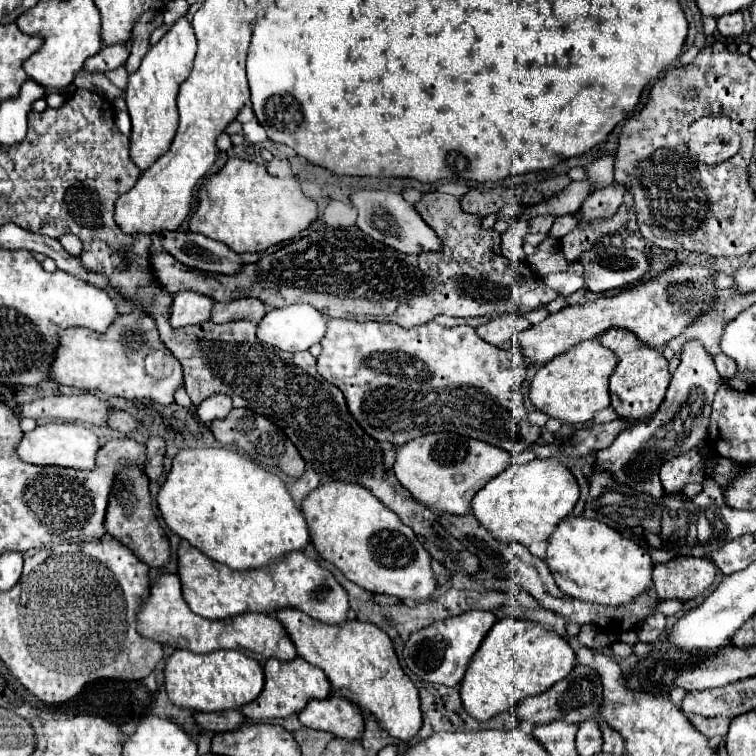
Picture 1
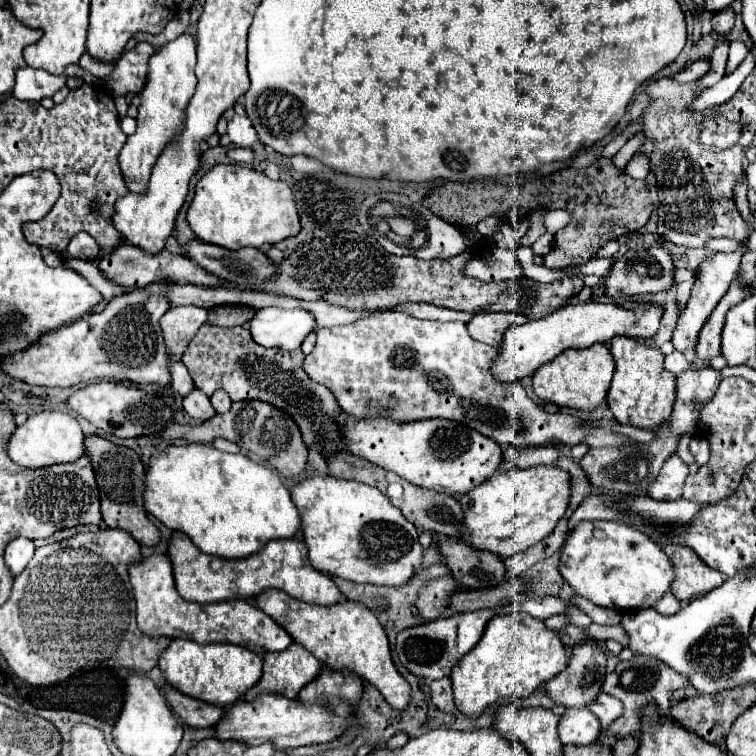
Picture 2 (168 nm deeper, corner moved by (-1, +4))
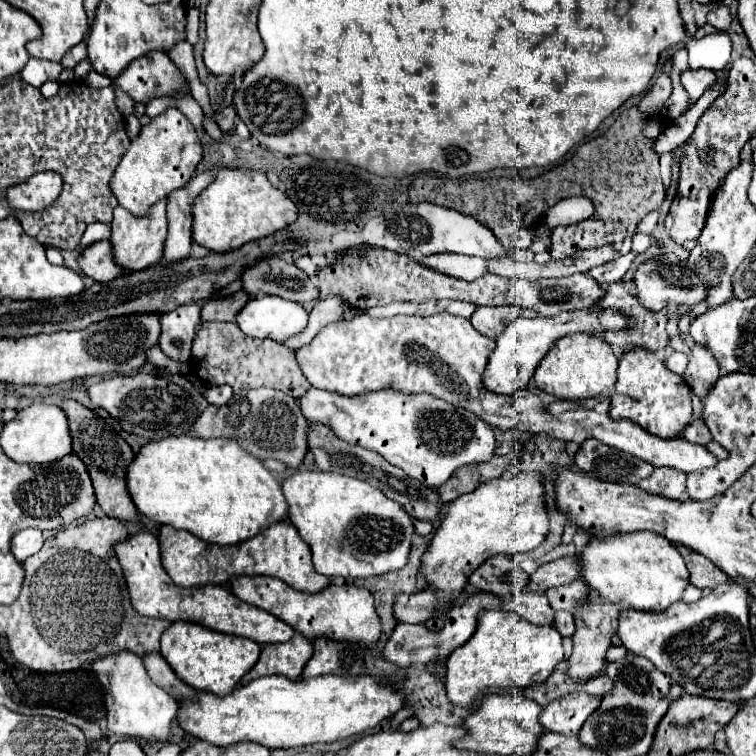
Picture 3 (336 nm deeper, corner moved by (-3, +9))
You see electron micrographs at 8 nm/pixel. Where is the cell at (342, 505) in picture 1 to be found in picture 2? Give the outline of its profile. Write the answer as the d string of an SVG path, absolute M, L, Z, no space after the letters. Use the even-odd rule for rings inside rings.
M311 476L293 486L291 498L301 514L309 560L317 570L377 586L403 586L421 572L423 548L415 526L377 488L335 476Z

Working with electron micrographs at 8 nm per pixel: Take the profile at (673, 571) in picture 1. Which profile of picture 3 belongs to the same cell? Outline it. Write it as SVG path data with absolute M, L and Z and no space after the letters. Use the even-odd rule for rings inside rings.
M677 545L677 549L683 555L685 565L691 573L691 585L695 585L699 589L713 589L713 587L729 581L729 577L721 569L717 569L707 557L695 553L693 549L689 549L685 545Z

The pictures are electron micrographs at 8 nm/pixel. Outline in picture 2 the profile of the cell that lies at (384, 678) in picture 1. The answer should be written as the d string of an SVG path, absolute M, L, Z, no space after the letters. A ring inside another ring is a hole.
M267 590L259 594L255 598L255 604L265 614L269 614L277 624L281 624L291 634L291 638L303 648L307 648L321 664L333 670L349 670L357 674L367 684L375 686L393 710L407 710L407 706L411 704L411 686L395 668L387 634L375 618L375 614L367 610L367 606L349 600L333 606L305 604L279 590Z

